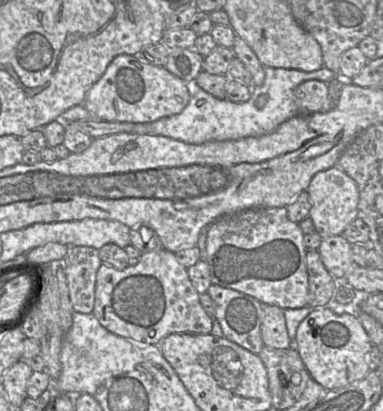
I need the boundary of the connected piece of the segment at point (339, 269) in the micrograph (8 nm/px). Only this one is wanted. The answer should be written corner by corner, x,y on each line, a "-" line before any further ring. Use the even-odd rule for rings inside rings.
343,235
322,239
317,251
326,270
334,279
345,279
354,266
351,257
351,246

